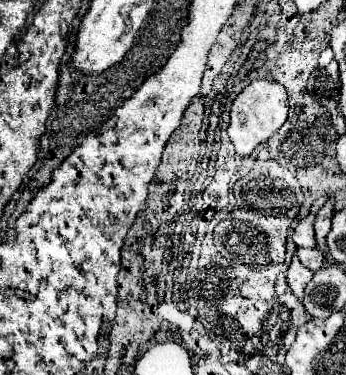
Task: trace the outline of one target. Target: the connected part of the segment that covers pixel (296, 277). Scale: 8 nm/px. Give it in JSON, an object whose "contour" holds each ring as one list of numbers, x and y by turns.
{"contour":[[293,256,293,262,291,262,289,272,287,272,287,284,289,284,291,292,293,292,299,300,303,300,303,290,305,290,305,286,311,282,311,278,313,278,313,272,311,272,309,268,305,268,305,266,299,262,297,256]]}

